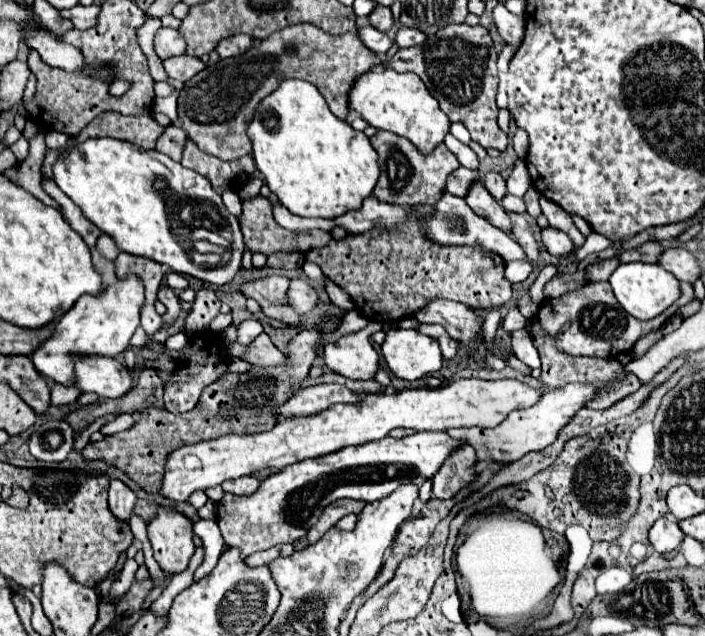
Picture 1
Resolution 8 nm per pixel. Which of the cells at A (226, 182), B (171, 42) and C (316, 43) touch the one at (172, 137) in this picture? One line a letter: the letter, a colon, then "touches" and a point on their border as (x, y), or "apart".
A: touches (183, 150)
B: apart
C: touches (184, 130)

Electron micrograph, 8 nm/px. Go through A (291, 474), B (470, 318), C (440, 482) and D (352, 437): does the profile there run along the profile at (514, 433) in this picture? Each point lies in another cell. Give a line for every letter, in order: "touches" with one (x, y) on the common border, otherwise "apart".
A: touches (459, 438)
B: apart
C: touches (474, 450)
D: touches (503, 420)

